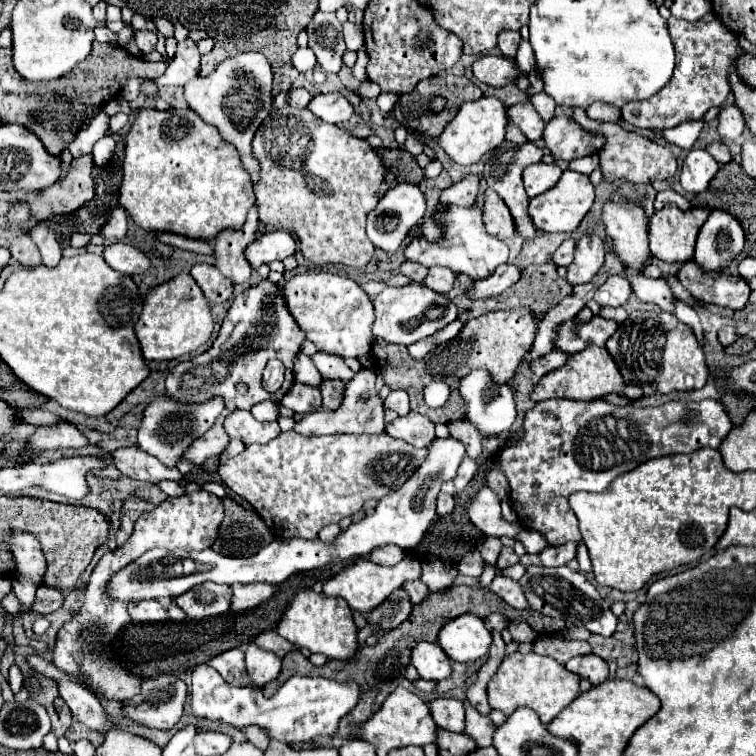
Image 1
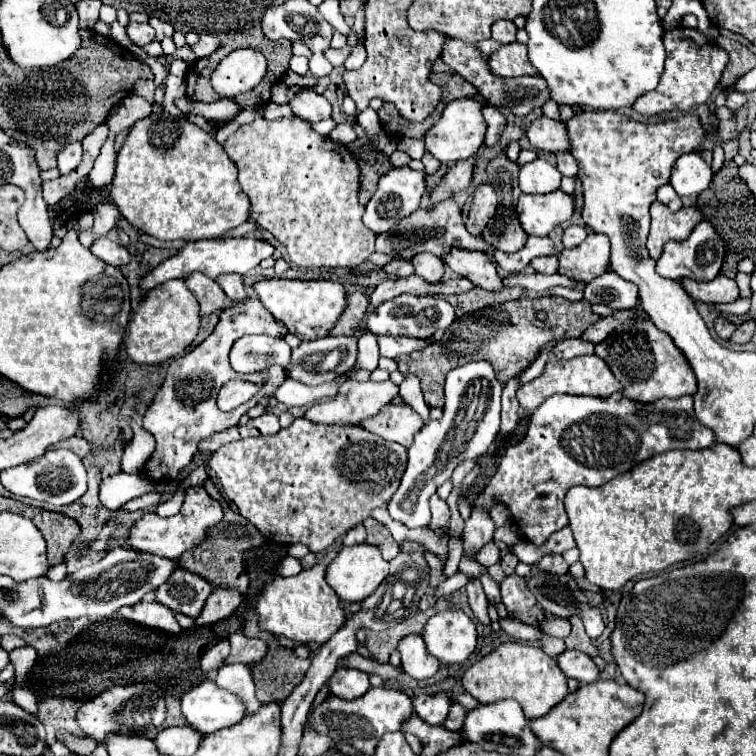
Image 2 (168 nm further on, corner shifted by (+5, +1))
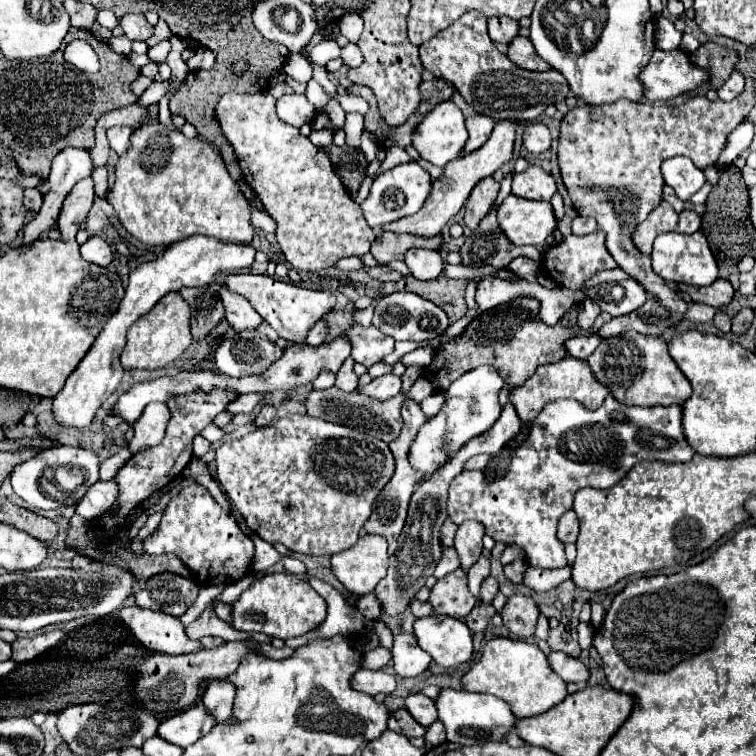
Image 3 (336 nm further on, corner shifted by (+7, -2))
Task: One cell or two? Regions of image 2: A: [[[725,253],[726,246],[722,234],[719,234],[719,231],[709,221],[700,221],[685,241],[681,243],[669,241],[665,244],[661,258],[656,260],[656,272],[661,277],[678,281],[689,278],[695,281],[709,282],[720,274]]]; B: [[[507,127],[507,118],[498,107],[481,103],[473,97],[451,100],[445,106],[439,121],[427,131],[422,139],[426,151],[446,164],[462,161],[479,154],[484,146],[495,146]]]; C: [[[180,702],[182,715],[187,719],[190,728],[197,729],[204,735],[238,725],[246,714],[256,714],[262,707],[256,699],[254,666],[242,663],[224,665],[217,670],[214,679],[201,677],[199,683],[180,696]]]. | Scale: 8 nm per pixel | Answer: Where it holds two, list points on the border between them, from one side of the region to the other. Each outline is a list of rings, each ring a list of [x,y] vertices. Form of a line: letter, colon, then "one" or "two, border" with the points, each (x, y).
A: one
B: two, border (485, 103), (481, 110), (481, 115), (487, 125), (482, 142), (483, 146)
C: two, border (214, 679), (220, 686), (241, 699), (247, 707), (248, 713)

